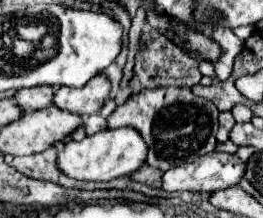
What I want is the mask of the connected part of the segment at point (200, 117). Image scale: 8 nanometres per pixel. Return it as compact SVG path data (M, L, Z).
M162 86L154 90L140 90L132 94L122 106L108 116L108 128L132 126L148 144L146 164L160 170L170 170L182 162L200 158L216 148L218 130L218 108L206 98L198 98L190 88Z

